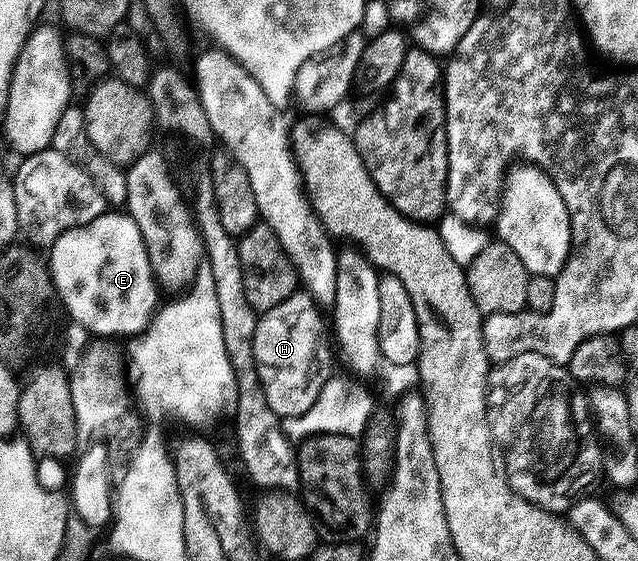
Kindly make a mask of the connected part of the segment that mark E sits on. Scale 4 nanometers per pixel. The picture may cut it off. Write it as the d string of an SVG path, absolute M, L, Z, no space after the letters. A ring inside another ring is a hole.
M108 212L84 226L73 226L51 243L49 253L51 280L55 283L58 301L63 301L73 321L93 330L97 336L109 336L115 330L119 334L139 334L147 329L156 313L160 291L151 272L143 237L130 214Z

